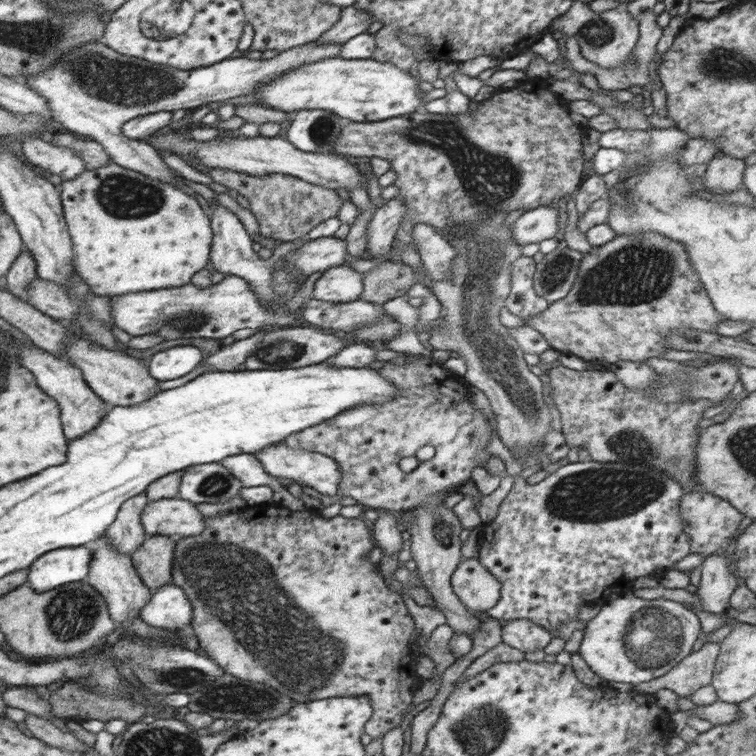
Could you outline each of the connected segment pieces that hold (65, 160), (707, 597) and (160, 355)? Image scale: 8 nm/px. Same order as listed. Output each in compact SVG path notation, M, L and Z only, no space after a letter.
M27 136L19 151L30 164L49 170L53 176L60 175L63 180L71 180L86 171L85 161L76 150L54 147L47 138Z
M727 553L709 555L699 566L701 580L696 595L703 611L725 613L729 606L729 596L737 585L736 576L727 567Z
M177 345L155 353L148 366L153 378L175 380L195 370L203 360L203 352L199 348L193 345Z

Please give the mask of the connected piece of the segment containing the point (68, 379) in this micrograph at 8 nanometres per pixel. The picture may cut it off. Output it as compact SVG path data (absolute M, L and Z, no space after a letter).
M34 344L31 349L18 346L18 353L21 362L36 376L40 387L58 400L62 410L61 418L64 423L64 433L68 440L75 440L88 435L101 424L110 408L108 403L88 385L88 381L85 380L84 373L80 368L77 368L69 360L61 359Z

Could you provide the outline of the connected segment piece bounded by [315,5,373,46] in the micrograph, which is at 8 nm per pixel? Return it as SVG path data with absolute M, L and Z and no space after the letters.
M353 5L347 6L342 8L339 22L333 24L333 27L329 28L329 31L315 42L325 44L325 46L327 44L341 45L347 43L353 37L365 33L365 29L372 21L372 16L369 14L353 8Z

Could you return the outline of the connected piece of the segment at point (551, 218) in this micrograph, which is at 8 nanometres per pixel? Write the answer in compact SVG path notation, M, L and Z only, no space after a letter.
M550 206L526 210L511 223L511 234L518 248L525 244L541 242L545 238L554 238L557 228L557 208Z

